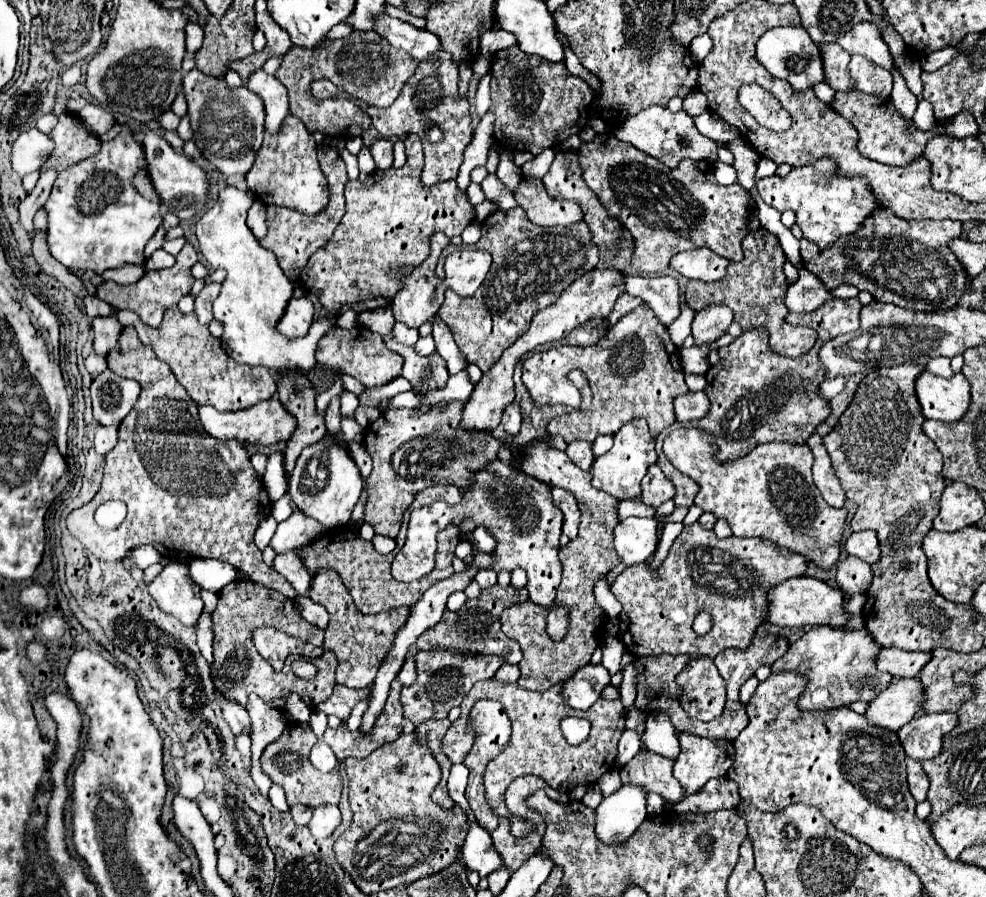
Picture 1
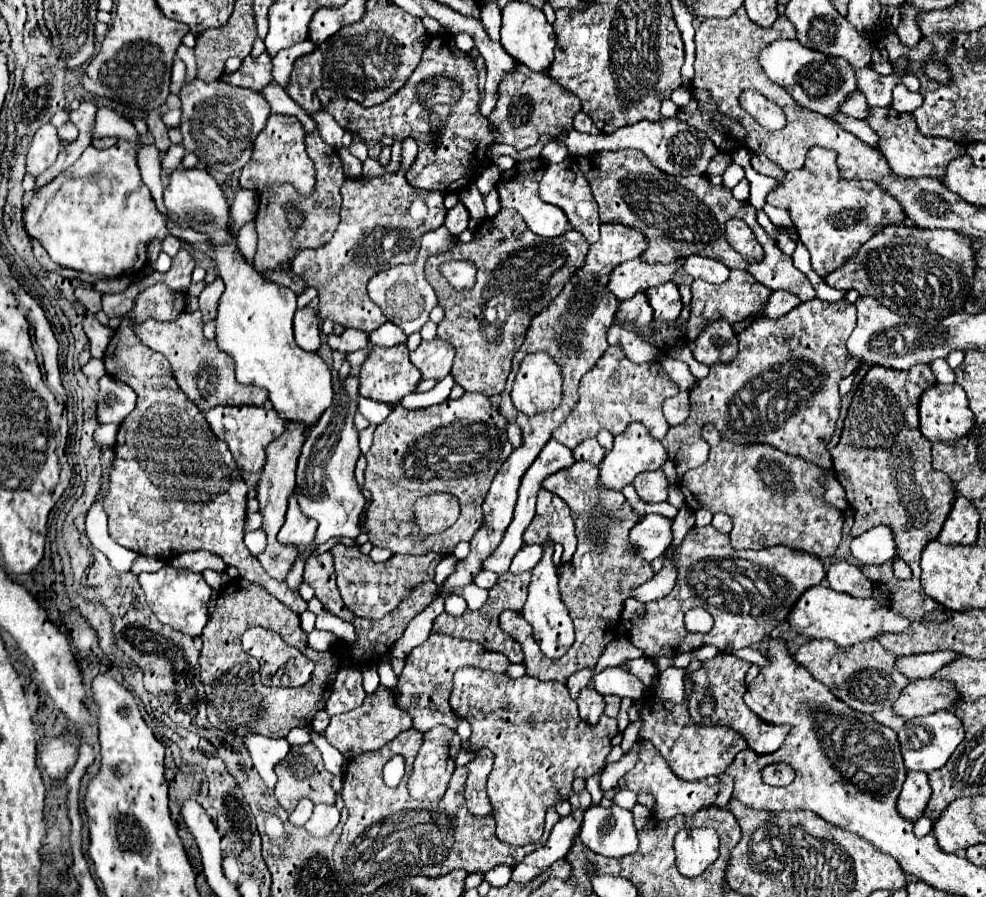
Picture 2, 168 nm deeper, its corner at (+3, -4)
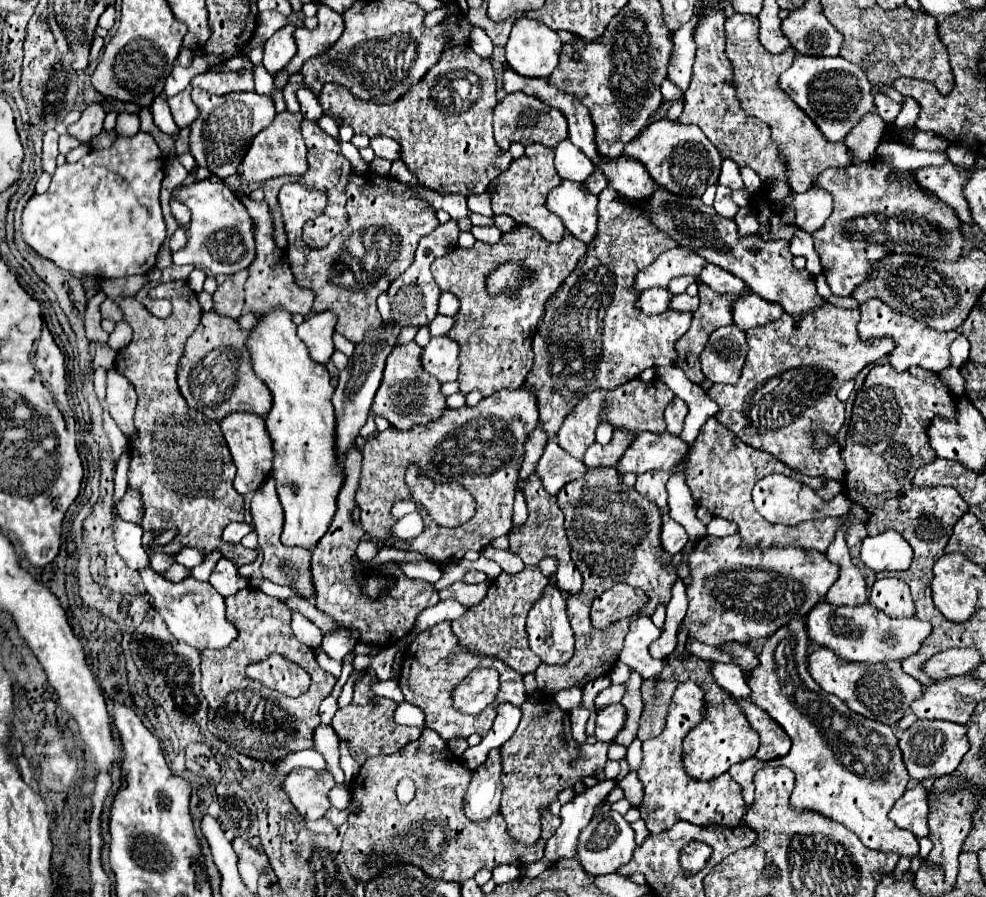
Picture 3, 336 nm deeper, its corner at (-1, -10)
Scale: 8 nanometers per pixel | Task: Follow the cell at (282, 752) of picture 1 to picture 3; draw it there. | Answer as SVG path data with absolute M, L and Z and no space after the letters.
M292 770L282 788L304 820L318 820L330 808L328 790L334 786L334 776L328 770Z

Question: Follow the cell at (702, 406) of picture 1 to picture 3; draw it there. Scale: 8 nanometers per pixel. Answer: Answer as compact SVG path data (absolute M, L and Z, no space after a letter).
M674 398L674 402L666 408L666 424L668 424L668 432L674 436L680 436L684 430L684 418L688 414L688 406L684 400Z

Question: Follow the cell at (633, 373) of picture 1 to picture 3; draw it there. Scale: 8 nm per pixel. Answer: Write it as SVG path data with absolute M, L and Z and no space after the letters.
M630 380L626 386L614 388L614 390L596 388L584 400L580 400L576 408L568 414L568 418L564 420L564 428L558 434L558 444L570 456L580 460L586 448L594 444L594 430L598 428L600 422L608 422L620 430L628 430L630 436L634 438L644 430L650 430L654 434L664 434L666 432L664 410L672 400L674 400L674 392L662 380L652 380L652 382Z

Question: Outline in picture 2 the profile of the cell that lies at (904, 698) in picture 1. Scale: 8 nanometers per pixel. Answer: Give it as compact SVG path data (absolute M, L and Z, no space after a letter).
M912 680L894 704L894 712L906 720L914 716L928 716L938 710L948 710L960 700L954 684L948 680Z

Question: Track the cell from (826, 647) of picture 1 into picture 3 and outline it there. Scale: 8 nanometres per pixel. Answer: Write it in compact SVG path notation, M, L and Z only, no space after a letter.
M818 648L808 656L808 670L810 676L822 686L822 690L836 694L850 710L888 726L894 726L906 712L910 712L910 702L922 694L920 682L908 676L900 662L886 662L872 670L868 664L844 662L832 650Z

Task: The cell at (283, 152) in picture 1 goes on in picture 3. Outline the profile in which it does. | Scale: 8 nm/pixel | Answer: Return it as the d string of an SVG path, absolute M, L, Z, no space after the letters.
M292 112L276 114L274 122L268 128L264 128L252 140L252 146L248 148L248 154L246 154L244 162L242 162L242 176L248 182L264 184L264 182L268 182L270 178L276 178L276 176L286 176L286 174L300 176L300 174L308 172L306 144L304 144L302 130L300 130L302 120L304 120L304 116L300 112L298 114L292 114Z

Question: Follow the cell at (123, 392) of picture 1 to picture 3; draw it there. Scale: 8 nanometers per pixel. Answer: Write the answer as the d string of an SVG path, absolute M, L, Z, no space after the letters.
M116 368L108 370L108 388L106 388L106 404L112 420L118 424L118 428L132 438L136 434L134 428L134 410L136 410L136 390L132 384L116 372Z

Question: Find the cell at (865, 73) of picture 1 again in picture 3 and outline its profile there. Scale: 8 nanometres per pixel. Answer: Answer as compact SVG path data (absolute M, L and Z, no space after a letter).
M876 94L874 104L876 104L876 112L884 118L886 124L892 124L894 118L898 116L898 112L900 112L900 104L890 100L886 94Z

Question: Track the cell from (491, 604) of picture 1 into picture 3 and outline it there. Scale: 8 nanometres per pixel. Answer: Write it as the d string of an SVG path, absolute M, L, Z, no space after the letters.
M526 566L518 574L502 572L488 588L486 598L478 606L468 608L462 618L452 622L452 632L460 638L460 642L466 648L470 648L478 654L496 656L520 674L534 672L540 664L540 658L528 646L528 634L524 630L524 624L526 624L530 606L538 600L538 596L542 594L542 588L548 582L550 580L546 576L542 576L538 566Z

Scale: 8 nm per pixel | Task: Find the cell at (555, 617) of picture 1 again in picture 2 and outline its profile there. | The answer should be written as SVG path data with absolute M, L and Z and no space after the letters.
M550 542L542 544L544 546L544 556L540 560L540 564L532 570L532 582L528 588L528 600L526 600L526 608L522 610L522 618L532 626L532 636L534 640L540 644L542 652L548 658L562 658L568 648L574 644L574 626L572 626L572 618L568 616L568 610L564 606L564 602L560 600L560 592L558 592L558 574L556 574L556 566L552 562L552 546Z

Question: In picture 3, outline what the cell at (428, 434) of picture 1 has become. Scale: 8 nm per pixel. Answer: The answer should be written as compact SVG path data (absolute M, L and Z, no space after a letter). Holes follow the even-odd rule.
M520 388L500 390L494 396L482 398L476 406L446 408L440 418L430 420L428 424L414 424L404 432L394 426L378 432L376 438L368 438L362 448L362 476L356 492L362 528L366 534L386 542L390 548L420 552L436 564L454 564L464 558L466 550L482 550L494 538L508 534L512 528L514 488L520 458L524 454L524 438L536 426L536 398L532 398L526 388ZM412 464L416 464L430 480L464 484L476 500L476 514L456 528L446 528L432 522L432 518L418 506L418 514L424 518L422 534L410 540L396 538L392 530L398 520L392 518L390 510L396 502L412 498L404 482Z

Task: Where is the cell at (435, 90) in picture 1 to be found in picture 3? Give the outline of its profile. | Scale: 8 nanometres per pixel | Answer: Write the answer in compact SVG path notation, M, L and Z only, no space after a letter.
M460 44L454 48L446 48L436 66L432 66L426 76L412 86L402 98L392 104L374 104L354 98L340 84L324 84L324 90L318 96L318 102L326 116L334 118L334 122L346 124L354 130L354 134L366 134L370 138L388 136L400 144L400 158L406 168L418 178L420 184L440 192L440 194L482 194L488 190L488 184L508 170L512 156L498 148L492 134L492 110L498 104L496 100L496 76L488 60L474 54L468 44Z

